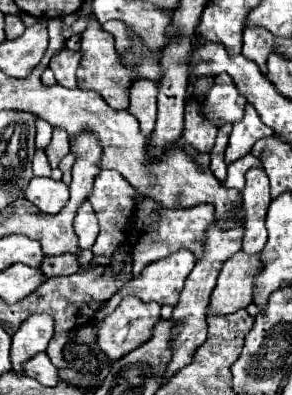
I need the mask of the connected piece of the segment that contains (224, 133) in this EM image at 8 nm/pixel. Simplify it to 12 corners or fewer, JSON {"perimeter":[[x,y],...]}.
{"perimeter":[[232,124],[218,128],[216,144],[210,152],[210,170],[224,182],[224,150]]}

